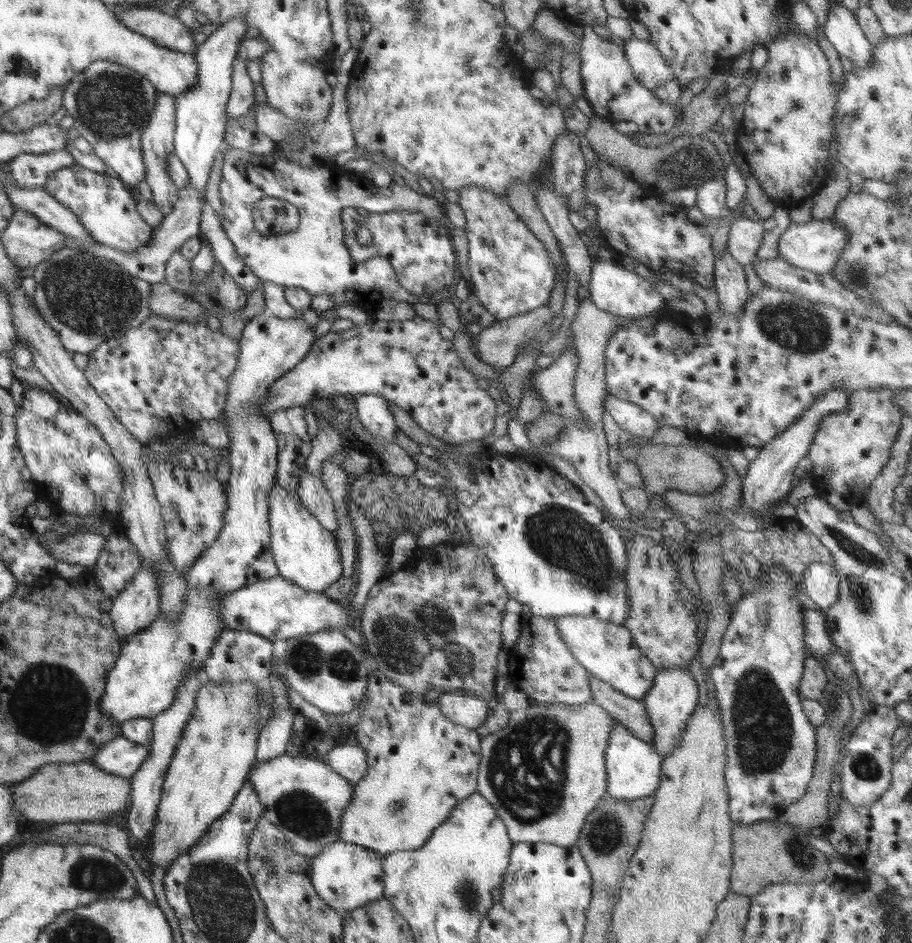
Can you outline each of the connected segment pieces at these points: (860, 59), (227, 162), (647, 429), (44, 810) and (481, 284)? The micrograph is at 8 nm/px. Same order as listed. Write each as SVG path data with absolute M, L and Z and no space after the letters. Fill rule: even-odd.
M829 4L830 12L822 24L822 34L842 56L852 61L853 66L868 68L868 62L872 60L872 44L860 28L856 16L844 4Z
M292 134L270 154L252 154L231 147L224 154L222 176L219 184L224 217L220 220L226 236L235 246L244 264L259 278L283 287L300 287L311 295L326 294L338 306L357 306L360 309L377 308L384 301L440 305L456 302L453 288L438 289L432 295L420 297L401 287L390 262L382 256L373 256L363 262L352 259L344 244L340 213L344 208L359 224L369 214L392 210L418 212L444 230L452 228L444 207L430 195L422 195L407 185L395 182L386 187L365 184L338 186L338 172L322 174L322 168L306 168L292 160L291 153L300 151L306 142L302 136ZM268 196L286 200L298 209L300 224L294 231L278 236L261 235L253 226L254 203Z
M608 396L608 398L603 398L602 406L625 435L649 439L658 430L658 422L654 416L637 404Z
M80 761L46 764L30 779L12 784L9 790L13 794L15 813L22 819L52 823L102 822L125 809L131 800L133 784L128 777L108 773L90 761Z
M466 186L459 191L458 204L466 217L468 266L479 304L498 321L521 316L547 304L555 287L556 268L544 242L526 228L505 198L478 186Z

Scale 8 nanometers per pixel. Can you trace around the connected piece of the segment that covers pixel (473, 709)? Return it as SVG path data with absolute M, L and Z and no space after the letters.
M446 692L438 696L435 702L450 721L467 729L480 727L488 718L488 701L480 699L473 692Z

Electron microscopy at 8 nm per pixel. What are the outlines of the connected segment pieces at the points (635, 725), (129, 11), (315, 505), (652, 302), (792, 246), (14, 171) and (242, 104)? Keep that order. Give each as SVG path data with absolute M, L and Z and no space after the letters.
M590 676L588 685L596 705L604 708L614 720L630 729L640 740L652 743L654 727L642 700L630 698L594 676Z
M128 3L114 4L112 12L117 12L116 17L122 25L149 37L158 46L187 55L192 55L199 49L196 47L193 33L186 29L177 16L173 17L147 7L132 8L130 5L128 8Z
M304 468L300 473L300 483L298 483L296 491L298 492L298 498L302 500L302 504L308 508L308 512L315 516L316 520L326 530L336 536L339 528L338 516L336 516L336 510L334 510L332 496L326 490L322 479L312 475Z
M605 255L592 257L592 273L590 273L588 289L590 292L589 300L597 308L620 317L639 318L647 316L659 310L659 306L663 305L664 302L664 298L656 291L650 281L646 281L638 273L626 270L622 265Z
M812 219L806 223L793 223L778 240L777 258L818 274L832 271L834 262L840 258L844 248L848 246L848 229L832 219Z
M66 149L44 154L18 154L9 162L12 184L16 188L42 188L50 172L56 172L77 162Z
M237 56L233 62L231 93L226 106L227 120L240 120L254 104L254 81L248 76L248 61Z

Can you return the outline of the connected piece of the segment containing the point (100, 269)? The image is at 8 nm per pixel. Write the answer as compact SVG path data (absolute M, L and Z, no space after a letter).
M65 247L44 263L37 264L34 298L43 320L60 335L61 345L70 352L88 354L111 339L141 327L150 320L152 283L122 271L114 261Z

